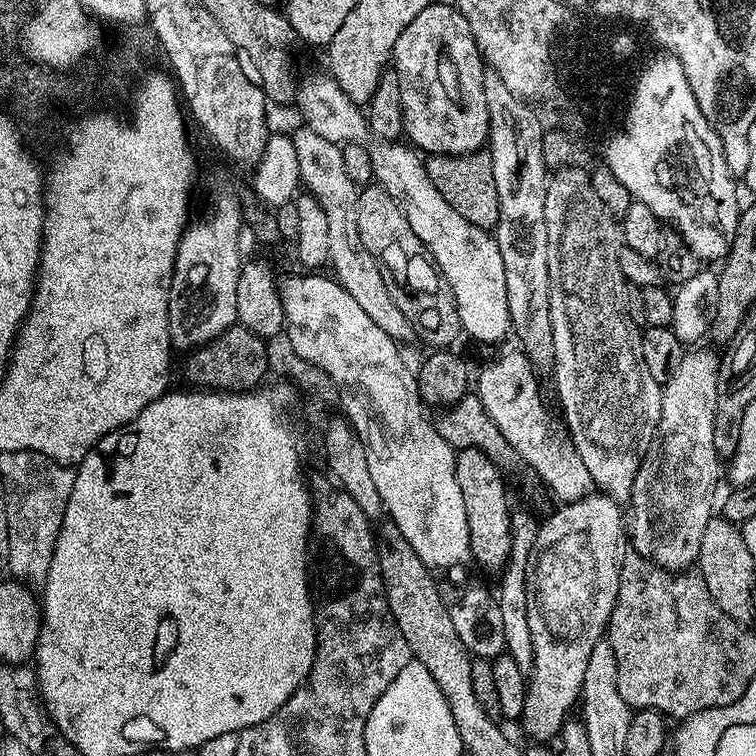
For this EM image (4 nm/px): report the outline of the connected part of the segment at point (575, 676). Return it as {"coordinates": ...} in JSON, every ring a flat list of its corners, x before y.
{"coordinates":[[589,494,583,500,574,500,564,502,559,505,560,509,549,518,543,521,542,527,536,541,532,547,532,553,528,559,526,566,526,618,530,618,530,642,534,646,534,654,532,655,532,667,530,669,530,679,528,681,528,697,524,703,524,715,522,717,522,725,524,724,524,732,528,736,533,736,532,740,536,742,548,742,550,738,559,737,560,729,564,726,564,721,569,719,571,708,577,707,580,699,580,691,584,685,586,678,586,666,590,663,590,654,594,651,594,646,598,646,600,640,605,639,608,631,608,619,616,605,618,598,618,582,620,581,620,562,622,559,622,551,620,547,626,544,626,520,620,517,621,505,613,500,611,496,603,494]]}

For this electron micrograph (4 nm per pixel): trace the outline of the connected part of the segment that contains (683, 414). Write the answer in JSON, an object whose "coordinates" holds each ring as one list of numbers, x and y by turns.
{"coordinates":[[699,348,685,351,682,366,678,366,670,382,662,386,662,414,656,427,656,437,643,449,630,497,631,551,657,568,673,574,683,573,699,561,702,534,714,518,712,503,716,500,720,476,722,480,722,461,714,450,714,402,718,402,718,374,722,360,710,349]]}

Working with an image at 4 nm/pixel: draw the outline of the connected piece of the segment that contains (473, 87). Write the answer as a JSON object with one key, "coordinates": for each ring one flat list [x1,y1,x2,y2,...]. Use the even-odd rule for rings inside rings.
{"coordinates":[[440,2,426,6,402,30,391,63,402,90,404,130,407,139,421,153,464,156,487,145,490,114,486,110,486,64,474,42,470,22,455,6]]}

